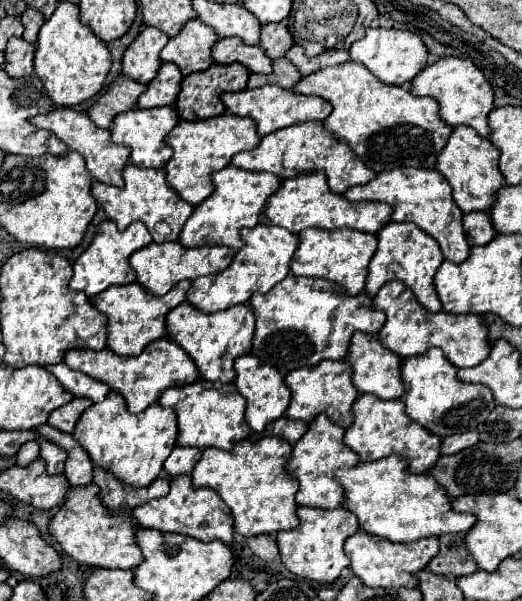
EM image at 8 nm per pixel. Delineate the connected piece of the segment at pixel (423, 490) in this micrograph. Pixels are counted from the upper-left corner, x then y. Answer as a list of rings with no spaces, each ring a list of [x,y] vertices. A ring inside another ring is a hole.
[[[389,455],[373,463],[343,467],[335,473],[337,483],[345,491],[345,507],[357,515],[361,531],[389,541],[415,541],[429,535],[467,533],[475,517],[469,513],[455,513],[443,487],[431,475],[411,475],[405,471],[407,463],[399,455]]]

